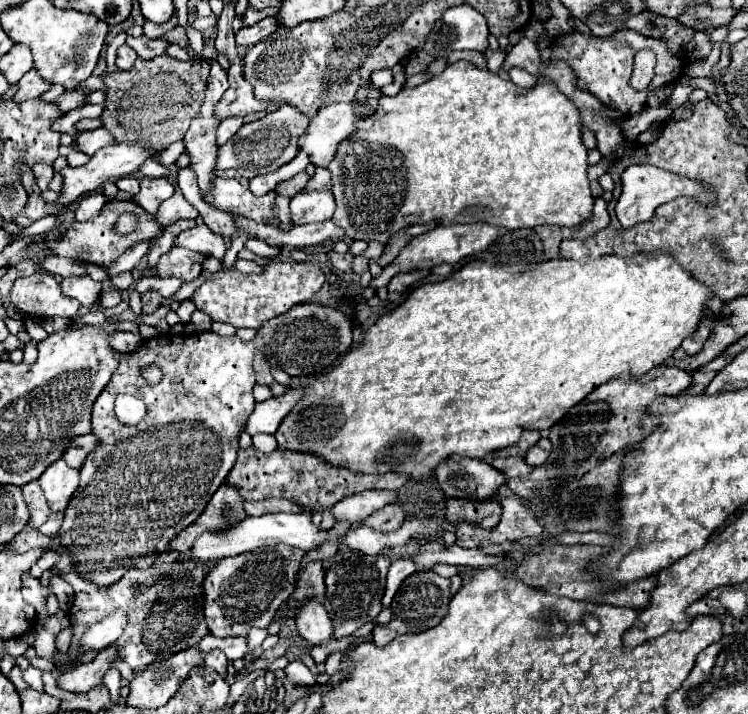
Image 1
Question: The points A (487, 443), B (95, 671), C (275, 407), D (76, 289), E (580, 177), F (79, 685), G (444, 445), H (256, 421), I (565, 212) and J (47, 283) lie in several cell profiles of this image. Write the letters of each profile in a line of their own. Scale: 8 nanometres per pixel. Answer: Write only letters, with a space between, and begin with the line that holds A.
A G
B F
C H
D
E I
J

